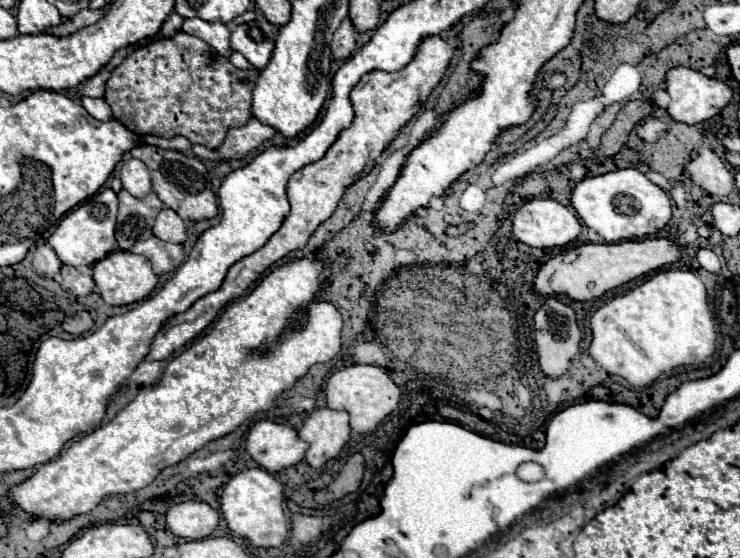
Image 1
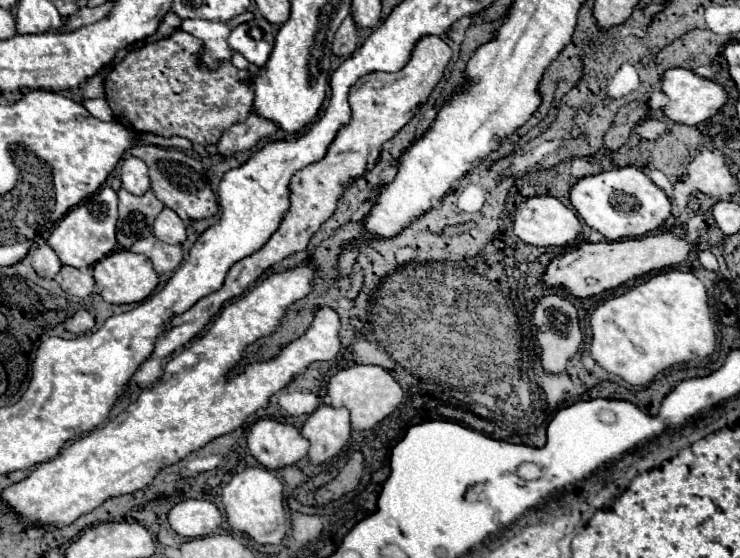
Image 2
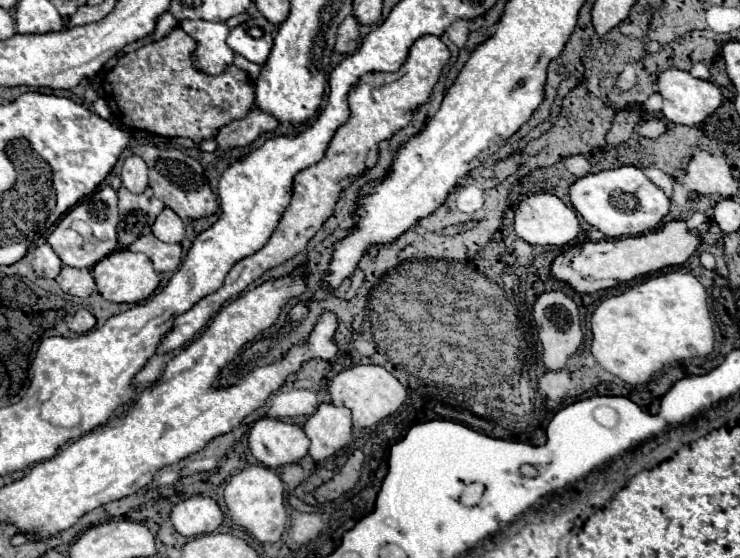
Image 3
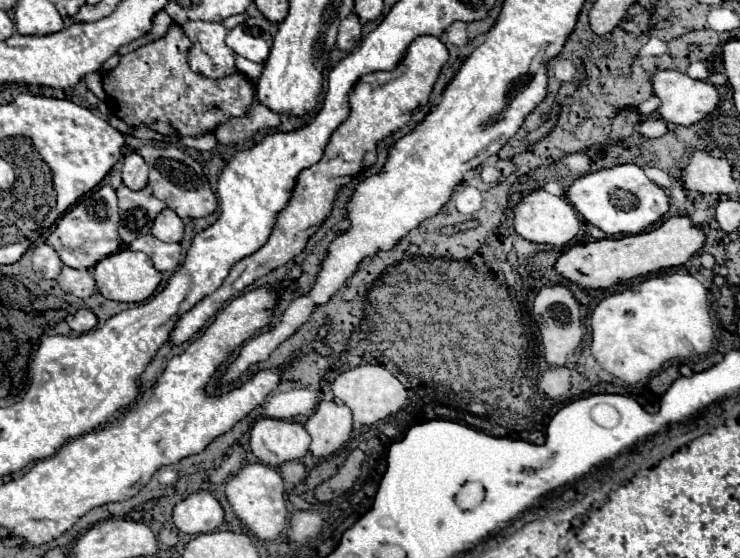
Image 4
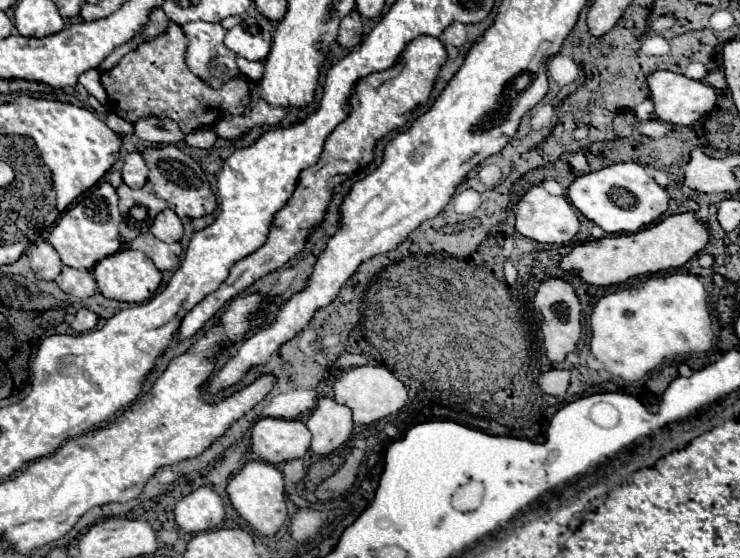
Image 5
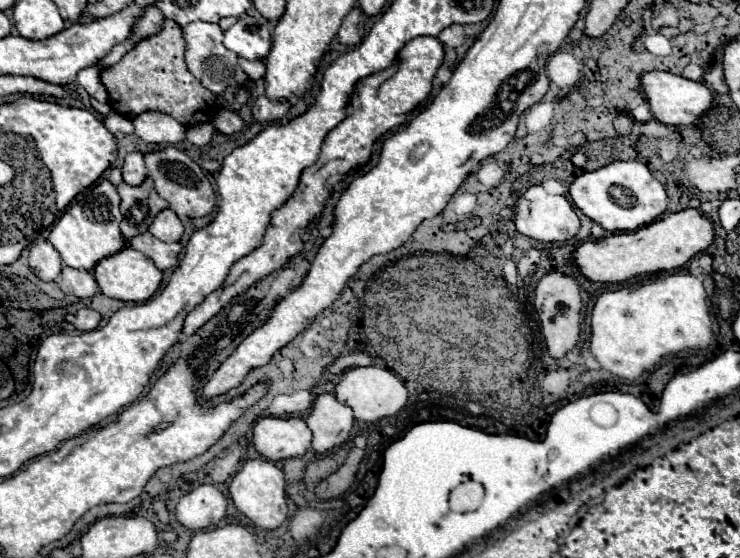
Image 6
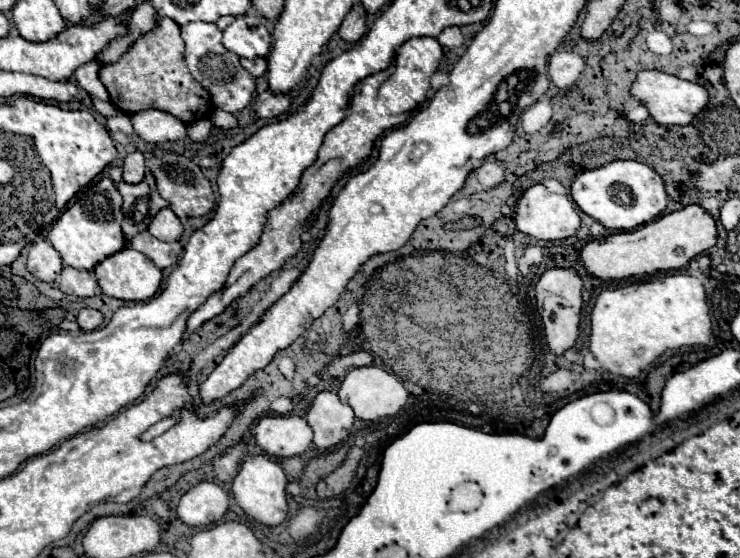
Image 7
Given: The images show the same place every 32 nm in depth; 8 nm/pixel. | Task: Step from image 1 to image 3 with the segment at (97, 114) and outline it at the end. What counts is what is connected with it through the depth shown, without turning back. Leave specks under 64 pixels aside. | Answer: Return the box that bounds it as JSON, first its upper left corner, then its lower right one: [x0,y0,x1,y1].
[88,98,112,120]

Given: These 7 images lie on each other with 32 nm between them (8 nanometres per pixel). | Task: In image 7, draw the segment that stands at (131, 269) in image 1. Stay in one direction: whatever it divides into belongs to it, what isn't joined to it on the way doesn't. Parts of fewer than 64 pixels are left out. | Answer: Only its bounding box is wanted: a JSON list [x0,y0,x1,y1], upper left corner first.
[94,248,162,302]

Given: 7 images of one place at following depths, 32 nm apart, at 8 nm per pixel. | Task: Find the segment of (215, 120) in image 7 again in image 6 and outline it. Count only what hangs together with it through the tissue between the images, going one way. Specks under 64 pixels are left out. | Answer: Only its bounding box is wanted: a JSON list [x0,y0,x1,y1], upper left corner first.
[212,110,242,134]

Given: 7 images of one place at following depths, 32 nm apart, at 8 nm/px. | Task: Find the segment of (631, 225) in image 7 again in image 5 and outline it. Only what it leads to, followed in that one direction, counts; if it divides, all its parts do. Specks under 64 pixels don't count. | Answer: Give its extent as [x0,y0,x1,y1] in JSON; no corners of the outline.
[568,162,668,232]

